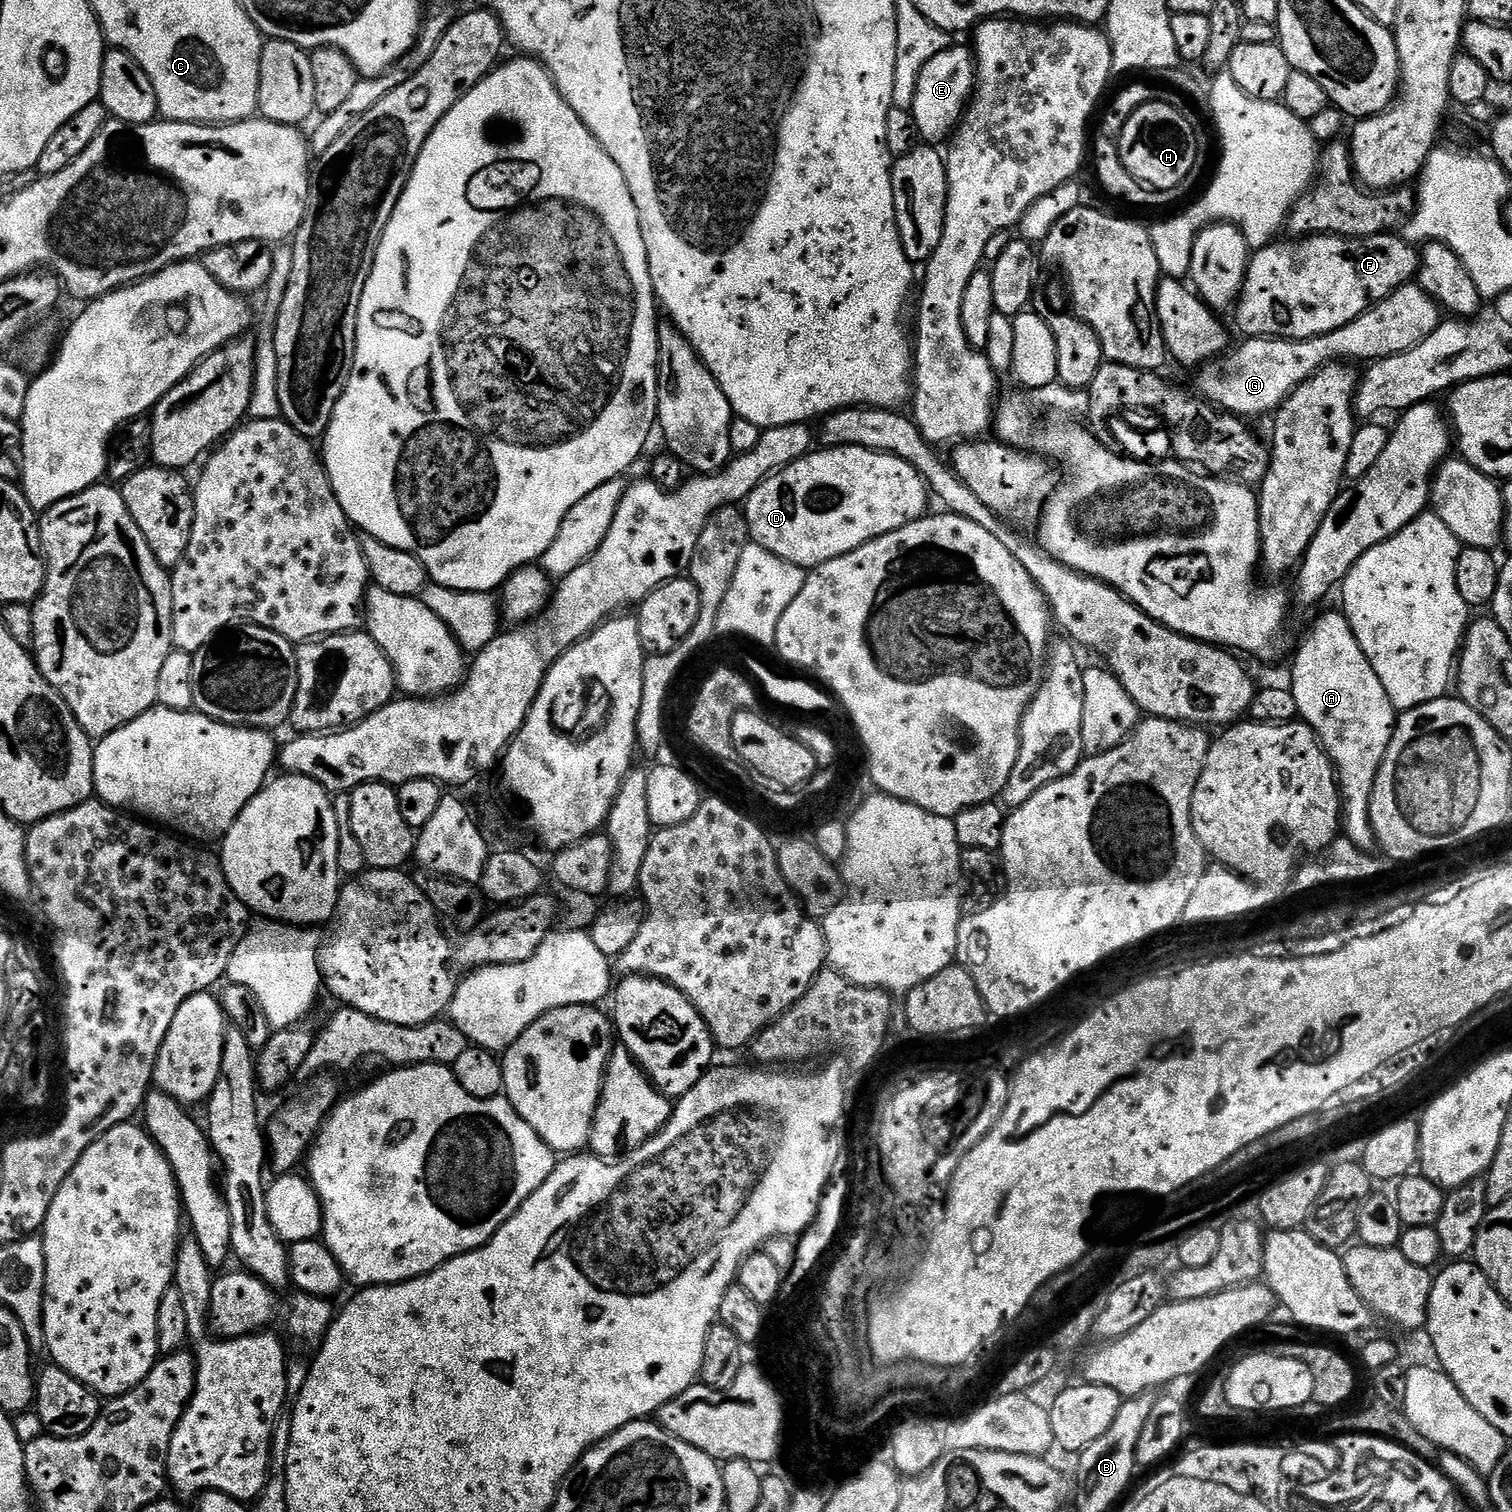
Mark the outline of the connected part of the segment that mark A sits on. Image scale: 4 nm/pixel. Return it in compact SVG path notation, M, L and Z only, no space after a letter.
M1343 611L1324 612L1312 624L1312 629L1304 636L1296 657L1292 660L1292 681L1290 687L1294 702L1298 702L1299 719L1310 725L1320 740L1320 747L1336 769L1336 783L1340 789L1342 801L1342 828L1346 836L1363 850L1376 844L1375 832L1369 818L1370 798L1378 770L1384 761L1386 750L1390 746L1392 729L1396 727L1398 710L1386 694L1386 686L1372 669L1372 664L1358 646L1350 622Z

